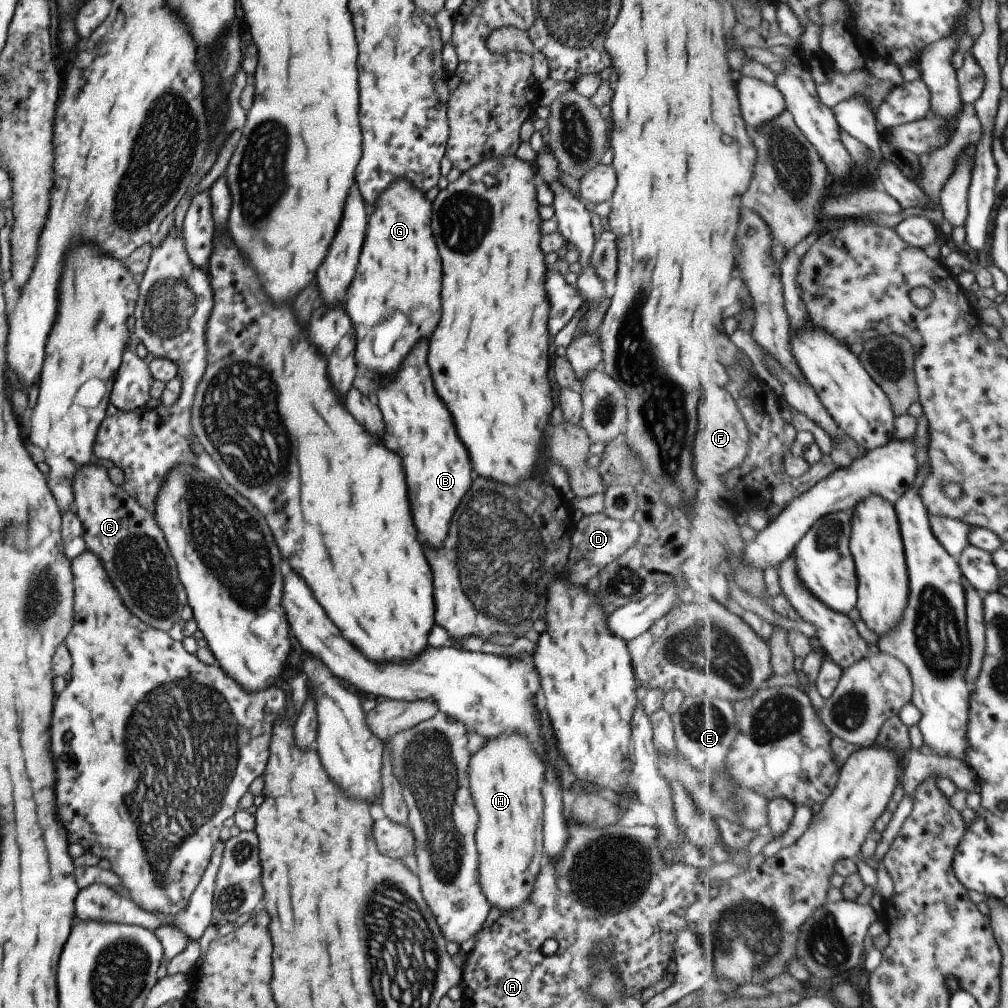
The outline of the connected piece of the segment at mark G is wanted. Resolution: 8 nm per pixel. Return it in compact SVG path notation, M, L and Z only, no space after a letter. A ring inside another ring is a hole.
M400 180L392 183L378 198L378 202L374 202L374 210L368 218L364 248L360 254L356 276L348 288L346 312L356 326L356 364L364 366L370 378L380 378L396 372L410 348L424 334L432 334L440 320L442 262L432 234L431 204L424 191L414 186L411 181ZM420 304L430 310L428 320L416 326L408 326L390 354L382 358L374 356L370 328L394 310L408 314L408 310Z

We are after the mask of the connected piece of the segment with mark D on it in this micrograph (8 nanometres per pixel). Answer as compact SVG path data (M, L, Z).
M606 513L584 515L572 524L571 549L568 560L568 580L575 585L587 584L590 578L600 574L600 571L624 554L642 532L637 520L619 521L609 517Z

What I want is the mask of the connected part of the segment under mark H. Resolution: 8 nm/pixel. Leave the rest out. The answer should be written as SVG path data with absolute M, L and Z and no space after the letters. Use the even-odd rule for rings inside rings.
M512 730L499 737L486 739L484 746L471 755L467 770L470 794L479 814L479 825L475 832L479 854L479 884L488 902L499 908L496 910L503 910L503 914L514 913L527 901L534 888L536 875L546 860L543 845L544 797L541 789L547 768L528 740L529 738L512 733Z

